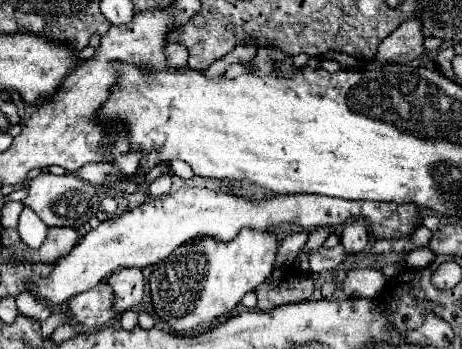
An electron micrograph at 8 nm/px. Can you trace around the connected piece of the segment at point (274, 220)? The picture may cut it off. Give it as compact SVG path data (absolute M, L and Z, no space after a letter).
M183 186L173 194L151 200L135 210L129 210L117 218L101 222L97 228L87 232L83 240L71 250L71 254L53 262L53 270L47 276L31 276L29 290L37 300L49 304L63 304L69 298L95 288L103 278L121 268L145 268L167 258L177 246L197 236L215 236L217 240L233 240L241 228L273 230L279 224L299 224L305 230L317 226L339 226L347 222L347 216L363 218L371 224L377 238L399 238L413 234L421 222L419 208L413 204L391 204L391 202L355 202L329 196L277 196L269 200L249 200L233 194L213 192L207 188Z

